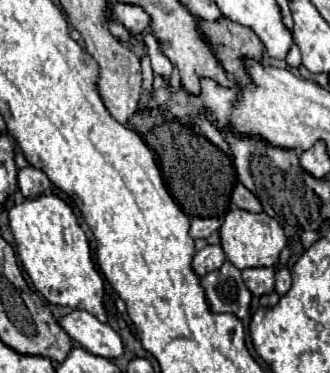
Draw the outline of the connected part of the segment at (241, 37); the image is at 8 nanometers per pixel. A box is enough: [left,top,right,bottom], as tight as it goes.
[200,18,266,86]

